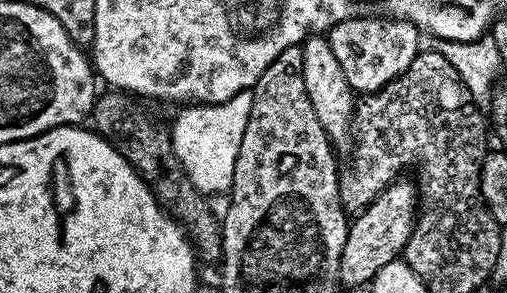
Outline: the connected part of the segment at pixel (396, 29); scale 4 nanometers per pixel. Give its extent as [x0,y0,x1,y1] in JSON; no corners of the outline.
[329,18,421,94]

